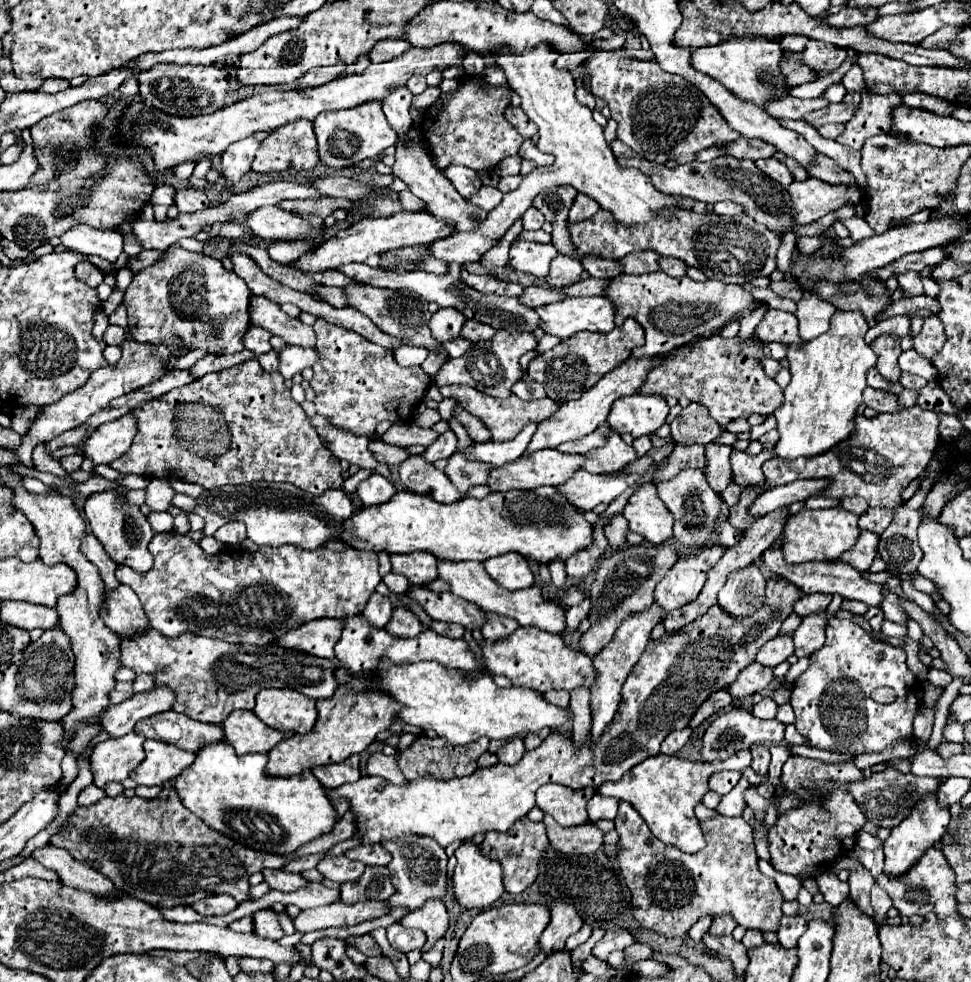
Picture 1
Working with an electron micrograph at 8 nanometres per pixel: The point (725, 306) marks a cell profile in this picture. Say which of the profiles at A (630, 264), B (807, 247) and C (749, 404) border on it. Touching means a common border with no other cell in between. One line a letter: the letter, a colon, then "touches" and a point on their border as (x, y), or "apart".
A: touches (641, 273)
B: apart
C: touches (708, 334)

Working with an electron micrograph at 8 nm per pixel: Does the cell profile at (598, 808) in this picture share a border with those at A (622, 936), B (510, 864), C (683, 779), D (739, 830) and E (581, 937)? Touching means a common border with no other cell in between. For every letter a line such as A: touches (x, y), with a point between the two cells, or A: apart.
A: apart
B: apart
C: touches (607, 796)
D: touches (617, 809)
E: apart

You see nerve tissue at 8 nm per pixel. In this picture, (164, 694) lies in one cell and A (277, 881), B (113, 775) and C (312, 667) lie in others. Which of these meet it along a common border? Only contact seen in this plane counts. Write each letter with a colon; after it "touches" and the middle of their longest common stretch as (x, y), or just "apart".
A: apart
B: touches (122, 735)
C: touches (172, 689)

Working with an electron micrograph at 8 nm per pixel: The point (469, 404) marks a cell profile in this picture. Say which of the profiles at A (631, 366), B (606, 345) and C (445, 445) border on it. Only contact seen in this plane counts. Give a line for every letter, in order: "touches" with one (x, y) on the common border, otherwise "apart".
A: touches (550, 415)
B: touches (553, 399)
C: apart

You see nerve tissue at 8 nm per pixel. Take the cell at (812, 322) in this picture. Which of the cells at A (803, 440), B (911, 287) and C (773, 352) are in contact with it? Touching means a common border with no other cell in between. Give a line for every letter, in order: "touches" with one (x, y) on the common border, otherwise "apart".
A: touches (824, 332)
B: apart
C: apart

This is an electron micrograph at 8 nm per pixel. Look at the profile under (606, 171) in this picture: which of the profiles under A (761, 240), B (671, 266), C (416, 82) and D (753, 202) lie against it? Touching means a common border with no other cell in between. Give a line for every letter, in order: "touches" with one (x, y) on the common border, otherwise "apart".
A: touches (641, 223)
B: apart
C: apart
D: touches (647, 177)

